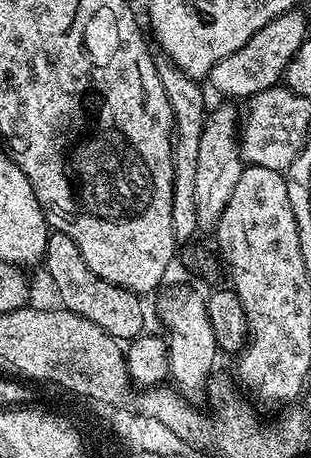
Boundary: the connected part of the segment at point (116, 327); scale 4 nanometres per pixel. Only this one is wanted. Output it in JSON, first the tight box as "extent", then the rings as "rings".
{"extent":[42,232,144,340],"rings":[[[58,232],[47,235],[47,247],[43,253],[42,265],[47,266],[47,274],[59,293],[62,309],[71,310],[85,320],[93,320],[109,336],[117,340],[130,340],[144,333],[143,306],[140,295],[120,286],[109,284],[98,278],[85,264],[77,244],[69,236]]]}

